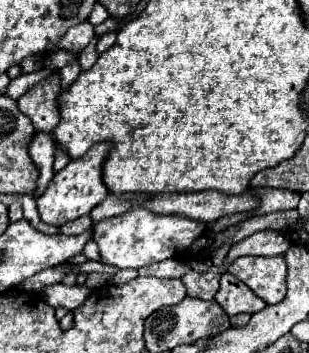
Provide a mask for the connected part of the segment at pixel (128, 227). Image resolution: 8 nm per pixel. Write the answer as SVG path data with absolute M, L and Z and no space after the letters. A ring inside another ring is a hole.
M134 208L120 216L102 220L94 226L92 238L100 248L100 262L108 266L124 268L142 268L154 262L162 262L186 252L206 230L206 224L190 220L176 214L156 214L146 208Z

